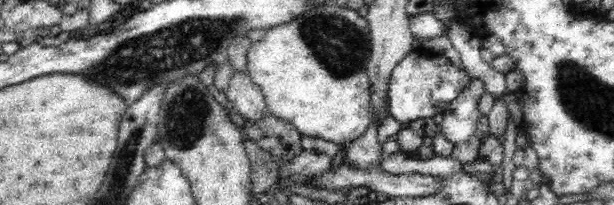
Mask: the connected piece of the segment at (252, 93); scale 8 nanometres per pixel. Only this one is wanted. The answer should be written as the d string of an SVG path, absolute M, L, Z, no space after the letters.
M234 71L226 97L246 121L259 121L261 117L270 115L264 105L263 92L247 72Z

